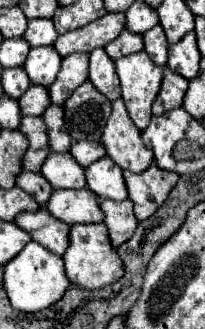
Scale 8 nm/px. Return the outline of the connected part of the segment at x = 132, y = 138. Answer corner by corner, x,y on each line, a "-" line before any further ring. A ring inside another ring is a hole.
116,100
112,104
112,114
102,134
102,144
106,146
108,156
122,168
130,172
146,170
154,156
152,150
144,146
140,140
140,130
134,126
132,118
124,108
124,100

